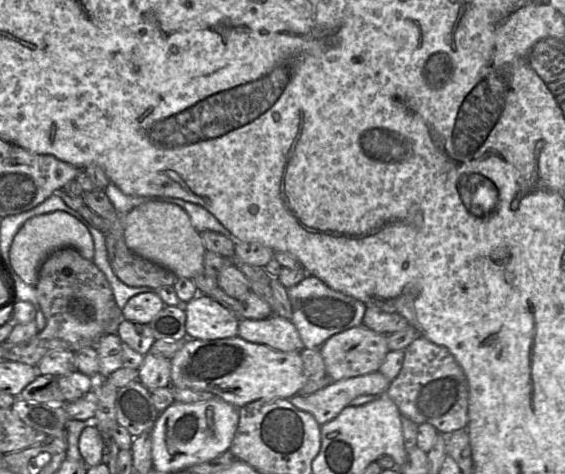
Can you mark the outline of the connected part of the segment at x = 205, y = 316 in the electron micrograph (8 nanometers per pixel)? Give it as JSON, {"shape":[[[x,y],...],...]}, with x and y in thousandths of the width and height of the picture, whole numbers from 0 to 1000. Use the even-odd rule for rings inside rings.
{"shape":[[[349,620],[327,641],[333,713],[381,717],[421,709],[423,675],[414,660],[365,620]]]}

